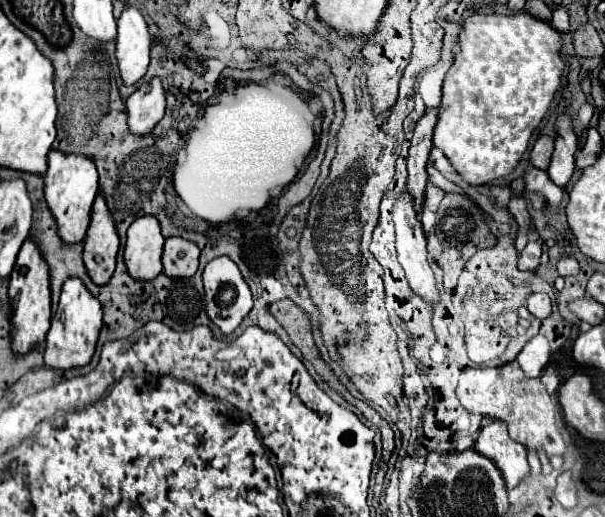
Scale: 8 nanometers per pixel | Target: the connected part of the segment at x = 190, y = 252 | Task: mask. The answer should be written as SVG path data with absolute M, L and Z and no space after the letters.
M171 236L165 240L163 248L163 272L171 278L189 278L197 272L199 254L201 250L195 242Z

